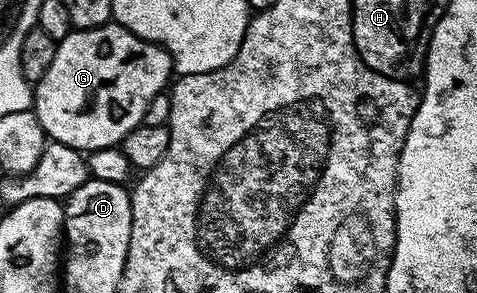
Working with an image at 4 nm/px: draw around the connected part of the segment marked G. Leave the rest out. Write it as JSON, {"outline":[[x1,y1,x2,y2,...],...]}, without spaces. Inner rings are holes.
{"outline":[[111,21,102,27,83,31,75,29,68,37,58,40,56,57,52,57,48,73,44,73,33,88,32,110,53,142,74,147,83,153,117,147,125,135,140,126,148,105,152,105,152,97,167,90,173,71,174,62,165,47,136,37,136,33,121,27,119,23]]}

